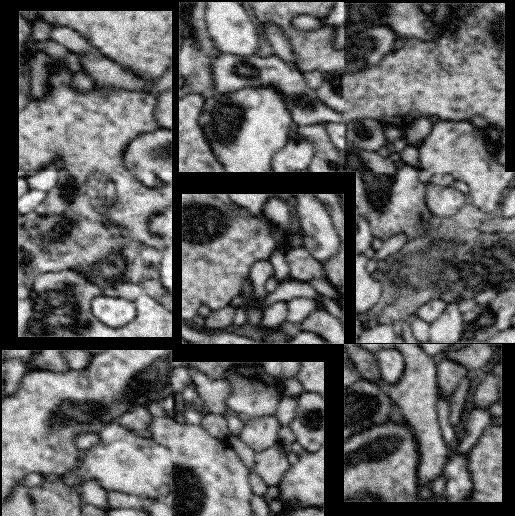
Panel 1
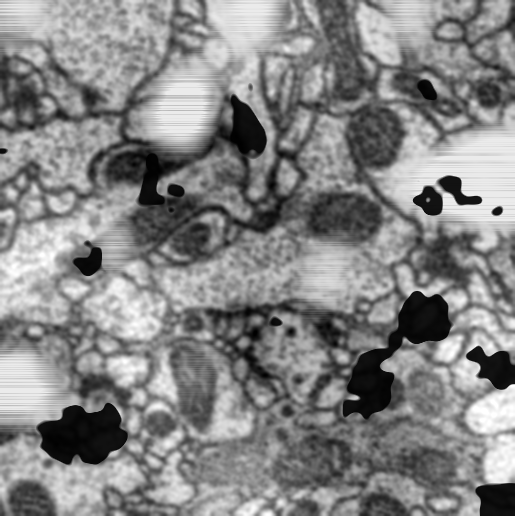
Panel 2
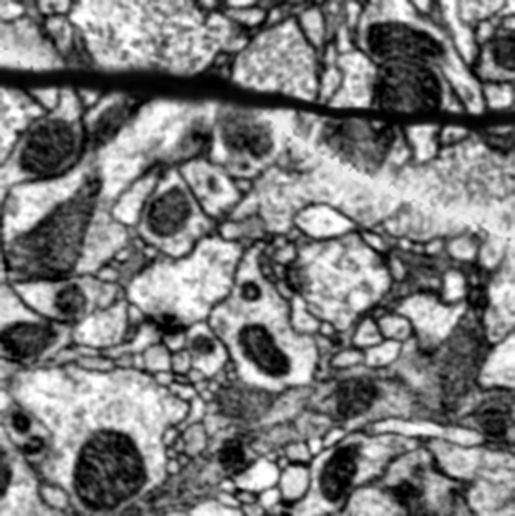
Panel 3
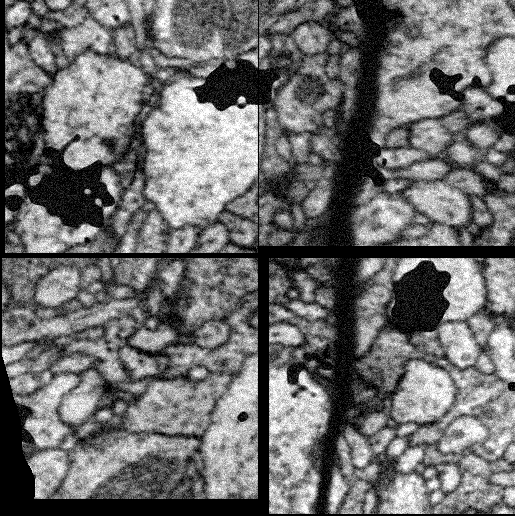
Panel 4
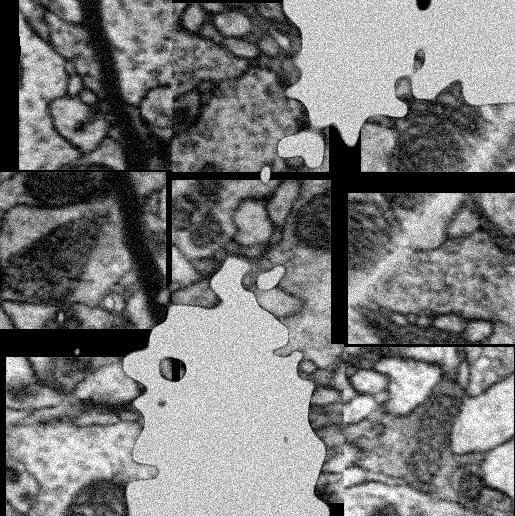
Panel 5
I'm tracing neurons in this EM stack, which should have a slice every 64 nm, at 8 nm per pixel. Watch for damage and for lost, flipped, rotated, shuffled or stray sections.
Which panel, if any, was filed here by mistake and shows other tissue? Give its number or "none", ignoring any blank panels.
4

